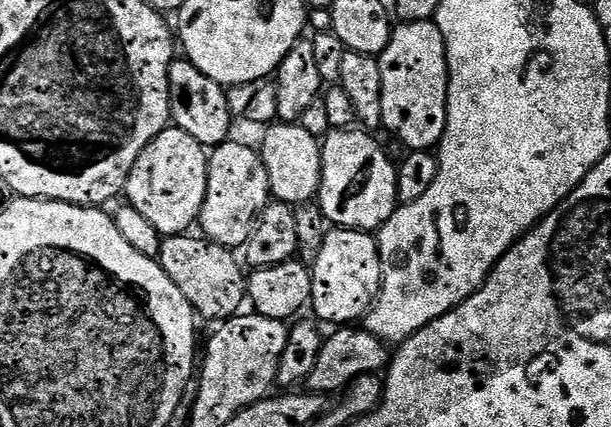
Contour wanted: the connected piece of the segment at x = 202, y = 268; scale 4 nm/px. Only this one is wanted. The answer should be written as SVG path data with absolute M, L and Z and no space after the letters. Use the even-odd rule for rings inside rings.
M183 233L163 238L162 248L157 258L158 263L164 269L164 273L168 273L168 277L172 277L176 289L180 289L180 293L184 293L186 300L191 303L195 312L201 318L203 315L206 319L225 321L239 314L243 310L242 302L244 304L247 302L247 272L244 270L239 256L237 259L234 256L237 254L231 248L222 247L218 243L213 243L210 239L195 235L194 233Z

